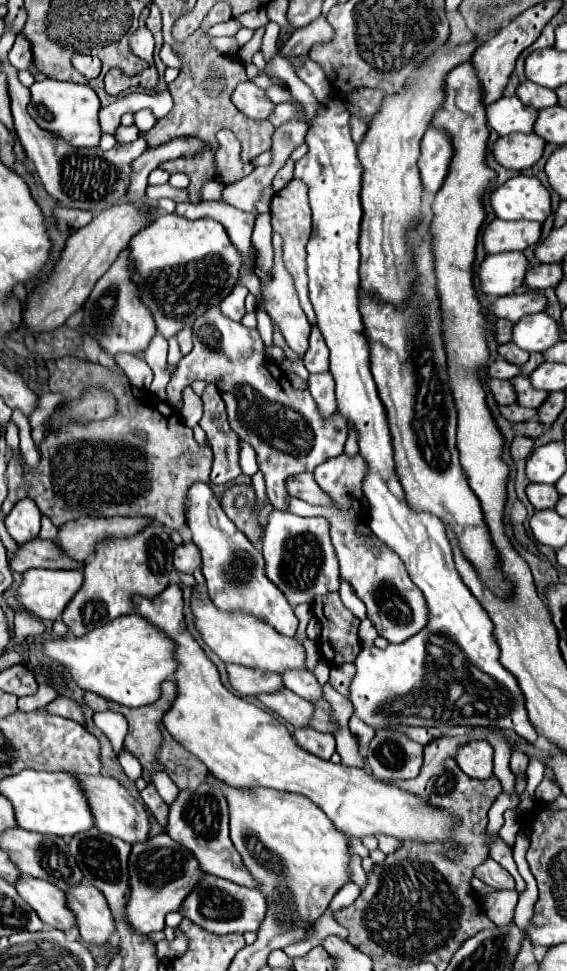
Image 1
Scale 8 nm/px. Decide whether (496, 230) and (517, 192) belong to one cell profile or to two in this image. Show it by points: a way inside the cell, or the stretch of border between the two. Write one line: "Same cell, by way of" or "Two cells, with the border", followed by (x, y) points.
Two cells, with the border (497, 217), (500, 218), (500, 220), (505, 221), (520, 221), (524, 219), (542, 223)

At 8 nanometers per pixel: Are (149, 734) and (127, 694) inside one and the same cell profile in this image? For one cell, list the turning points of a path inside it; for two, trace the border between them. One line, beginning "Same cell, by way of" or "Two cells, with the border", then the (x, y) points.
Two cells, with the border (100, 696), (112, 700), (113, 703), (122, 704), (122, 706), (130, 708), (139, 708), (153, 704), (156, 700), (160, 699), (160, 696)

